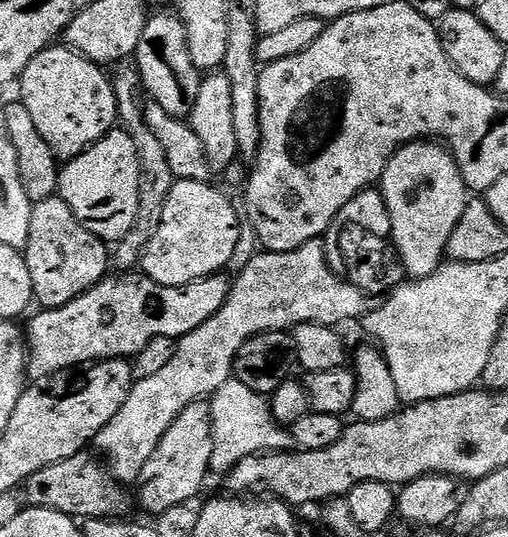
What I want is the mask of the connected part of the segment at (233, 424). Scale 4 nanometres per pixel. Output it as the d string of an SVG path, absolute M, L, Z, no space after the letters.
M235 378L227 381L213 394L209 406L214 432L211 471L215 475L216 473L220 476L227 475L233 467L252 455L285 453L293 447L291 431L280 427L274 420L269 401Z

